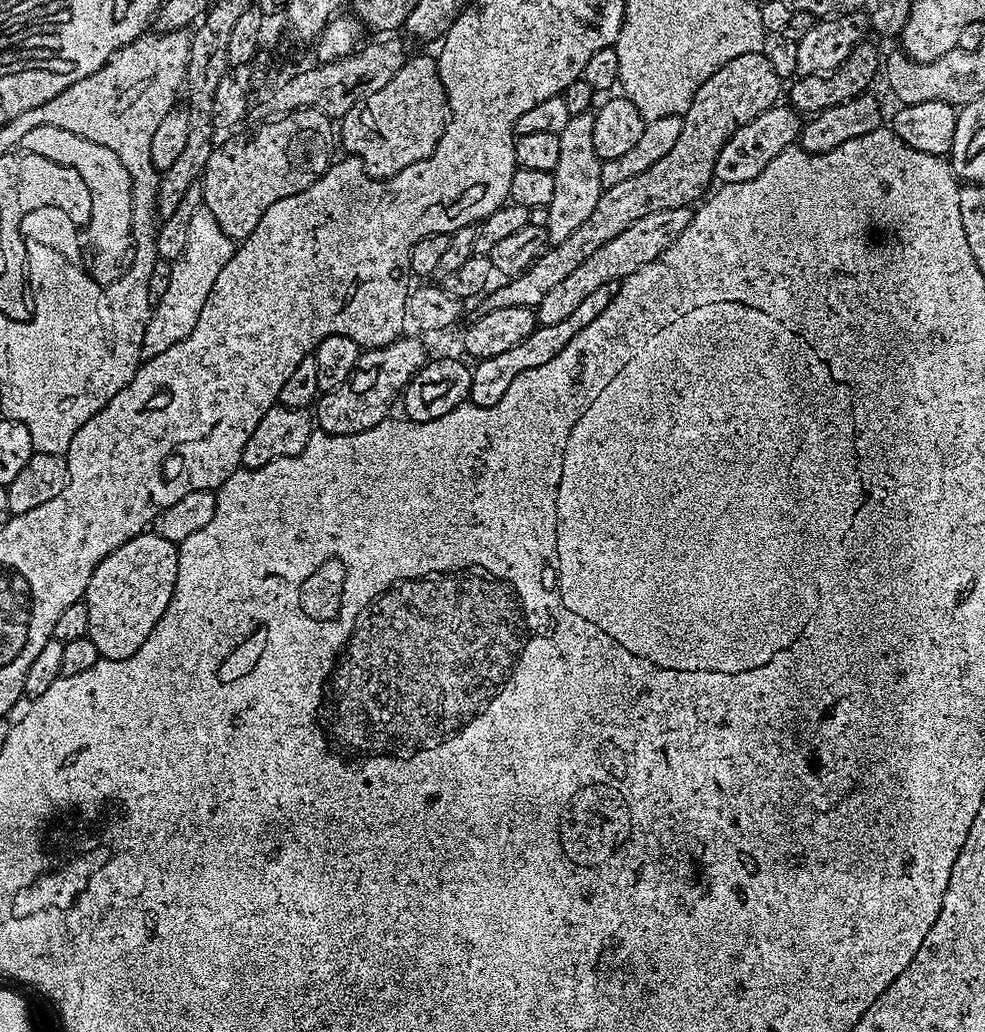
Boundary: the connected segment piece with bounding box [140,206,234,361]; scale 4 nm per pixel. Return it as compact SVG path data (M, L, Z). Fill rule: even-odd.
M201 207L194 210L190 218L190 239L186 241L186 250L172 264L170 287L166 294L154 305L148 325L144 328L142 338L141 361L154 358L170 346L182 342L194 330L194 322L198 322L198 314L202 314L202 306L206 306L206 298L210 290L214 290L214 282L218 274L222 274L222 266L230 262L234 251L234 242L226 234L222 234L222 226L218 226L218 218L210 214L210 210Z

